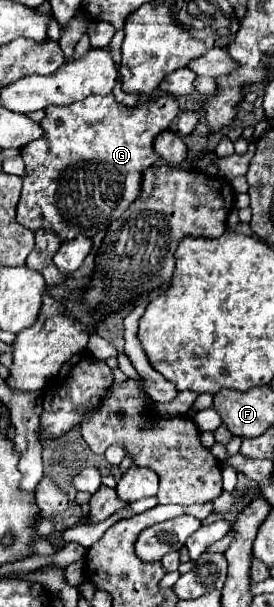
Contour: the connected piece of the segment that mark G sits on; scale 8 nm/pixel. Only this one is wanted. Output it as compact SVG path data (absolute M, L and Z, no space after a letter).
M113 94L87 96L85 100L73 102L69 106L49 106L45 110L45 118L39 122L43 128L41 138L21 148L25 174L21 178L23 188L17 204L17 222L33 232L39 228L53 230L63 242L75 238L77 234L93 238L97 232L105 230L141 194L143 172L159 160L153 150L153 140L159 132L169 128L177 114L177 98L169 94L153 96L133 108L119 104Z

